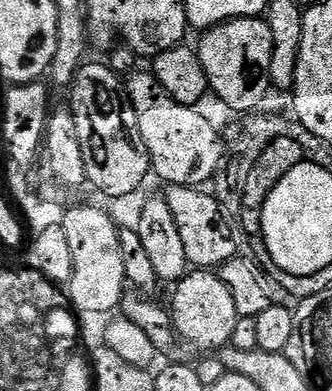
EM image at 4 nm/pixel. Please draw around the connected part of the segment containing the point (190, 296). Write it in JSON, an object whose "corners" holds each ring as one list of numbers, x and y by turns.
{"corners":[[197,268,176,283,173,294,173,328,178,339,190,347,198,346,201,352,217,352,230,345,232,332,238,319,235,299,220,273,209,268]]}

